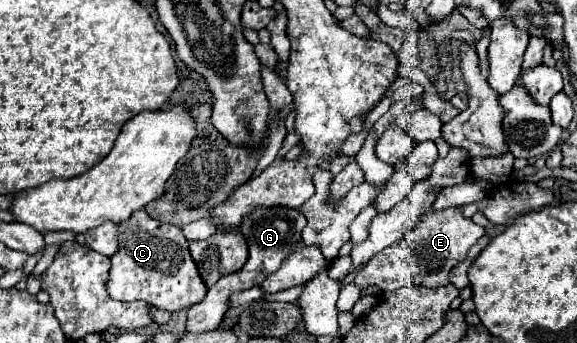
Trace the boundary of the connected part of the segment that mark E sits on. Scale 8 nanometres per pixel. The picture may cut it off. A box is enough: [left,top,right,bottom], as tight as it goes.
[355,207,485,291]

